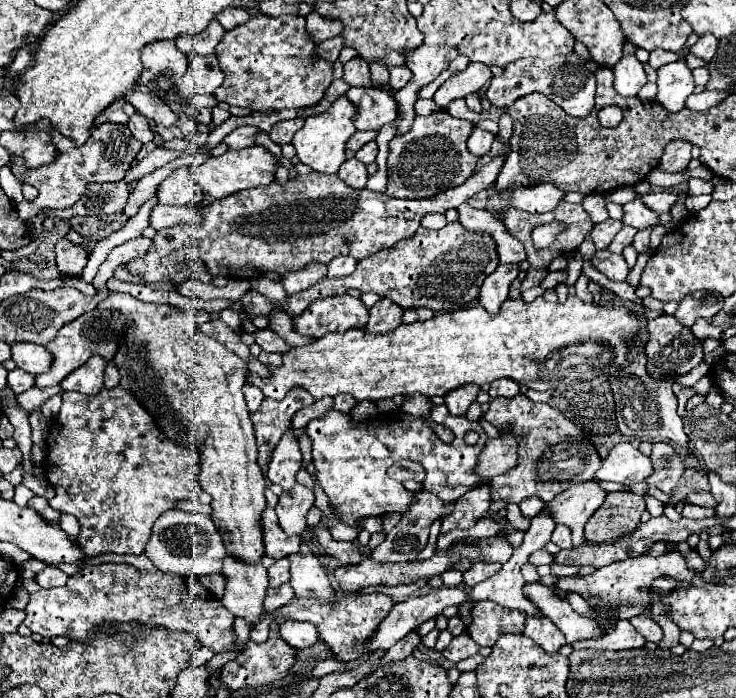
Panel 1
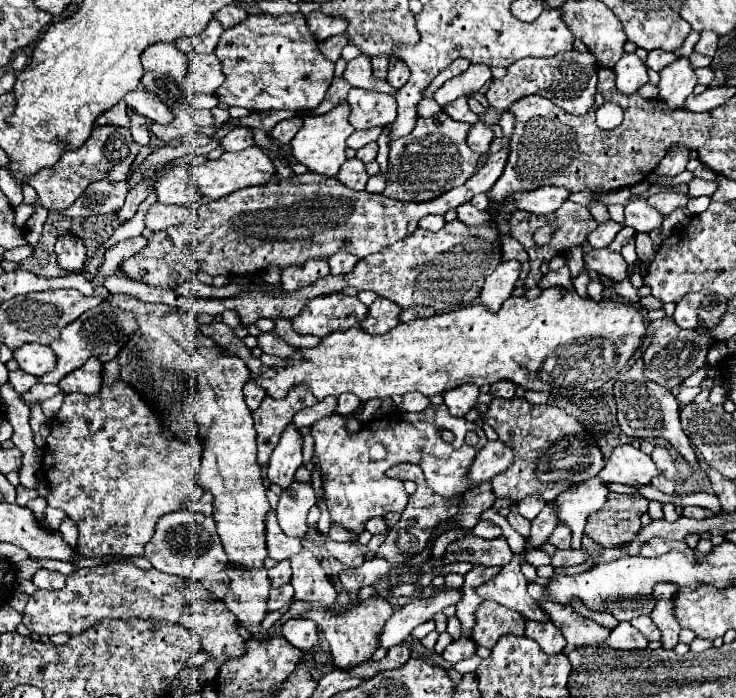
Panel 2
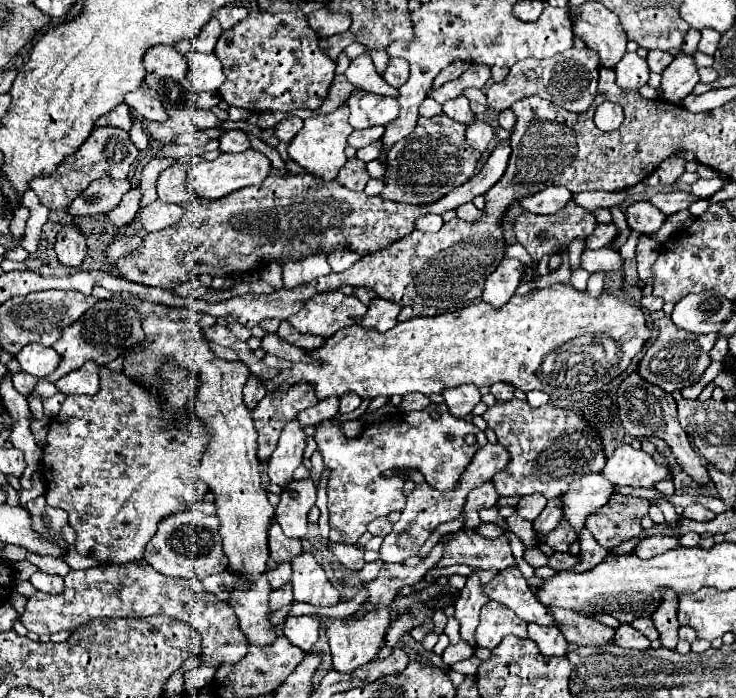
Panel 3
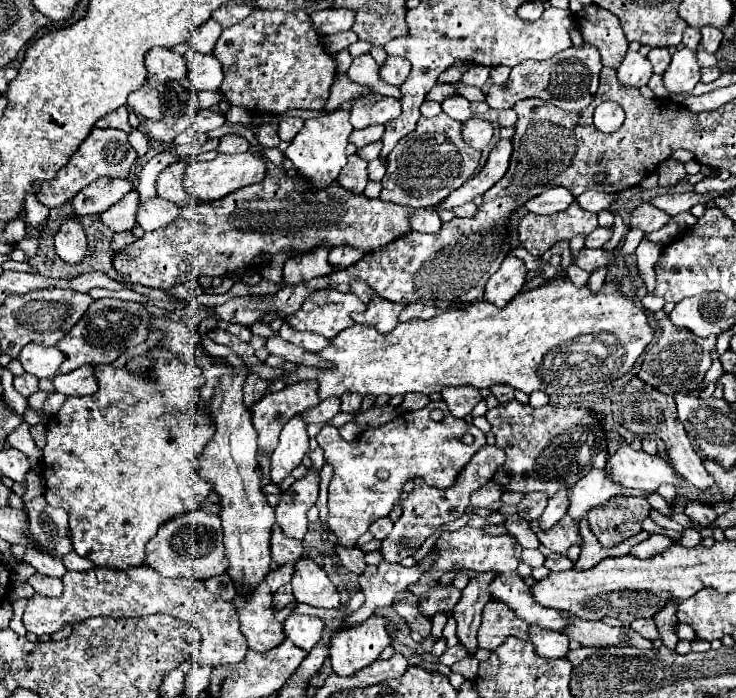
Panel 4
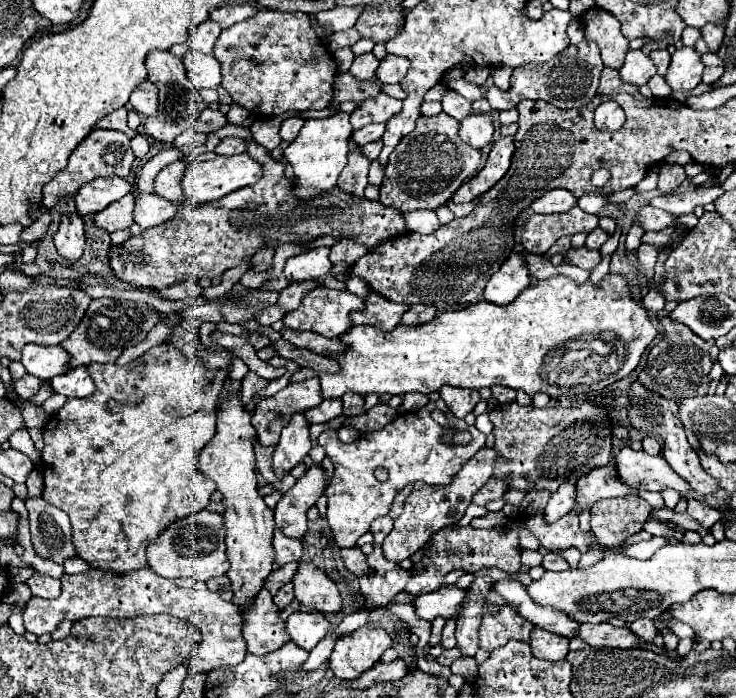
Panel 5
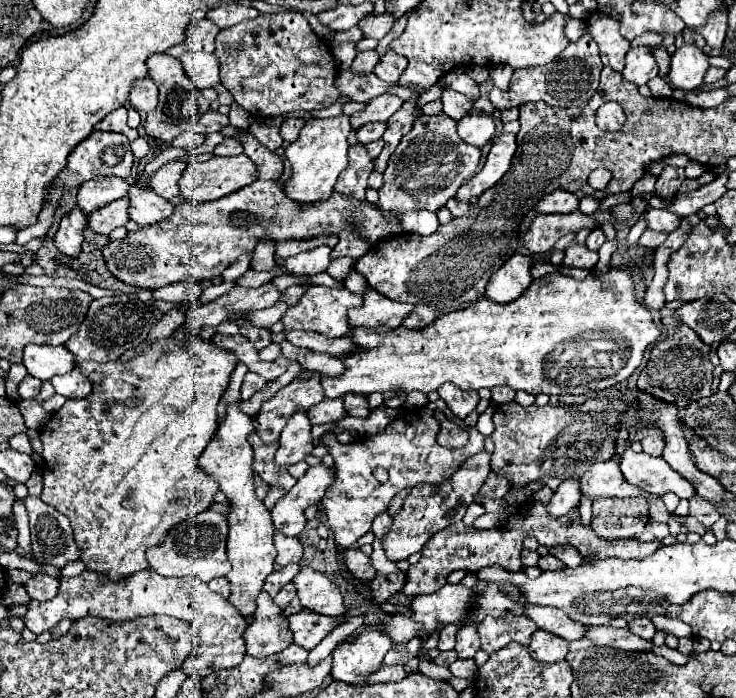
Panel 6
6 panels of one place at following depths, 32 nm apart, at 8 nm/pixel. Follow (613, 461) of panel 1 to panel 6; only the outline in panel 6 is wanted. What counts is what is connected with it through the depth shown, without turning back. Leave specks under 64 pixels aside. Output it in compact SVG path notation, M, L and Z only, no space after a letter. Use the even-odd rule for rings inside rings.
M626 448L620 454L620 470L628 484L646 492L660 496L664 492L674 492L686 500L694 496L692 484L672 470L662 456L650 456L646 452L634 452L632 448Z

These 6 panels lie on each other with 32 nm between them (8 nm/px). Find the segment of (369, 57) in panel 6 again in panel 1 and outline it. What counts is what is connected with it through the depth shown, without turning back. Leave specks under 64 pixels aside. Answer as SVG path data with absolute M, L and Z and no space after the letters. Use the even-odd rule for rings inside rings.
M356 58L344 64L342 80L350 86L372 86L368 64L364 64L364 60L356 60Z

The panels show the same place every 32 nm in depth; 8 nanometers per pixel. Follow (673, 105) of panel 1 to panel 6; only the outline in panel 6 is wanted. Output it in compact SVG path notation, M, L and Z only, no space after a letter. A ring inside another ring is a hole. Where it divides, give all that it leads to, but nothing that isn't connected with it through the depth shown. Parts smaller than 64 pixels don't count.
M684 44L672 54L668 82L676 90L690 92L702 84L706 68L708 68L706 54L696 44Z

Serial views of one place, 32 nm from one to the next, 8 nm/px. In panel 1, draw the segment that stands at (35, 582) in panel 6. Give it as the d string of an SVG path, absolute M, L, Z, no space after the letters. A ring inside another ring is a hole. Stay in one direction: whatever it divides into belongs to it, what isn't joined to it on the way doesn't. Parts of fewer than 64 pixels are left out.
M48 566L36 576L36 582L42 588L52 588L52 586L64 586L68 582L68 576L58 568L58 566Z

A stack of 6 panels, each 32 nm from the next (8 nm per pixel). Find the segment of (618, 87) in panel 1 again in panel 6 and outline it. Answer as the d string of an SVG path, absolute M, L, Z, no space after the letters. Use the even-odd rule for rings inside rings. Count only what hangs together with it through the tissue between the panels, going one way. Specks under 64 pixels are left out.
M646 46L628 50L626 66L622 70L622 76L626 82L640 86L640 84L646 84L650 78L654 78L656 74L658 74L658 68L656 68L656 60L652 58L652 50L648 50Z

